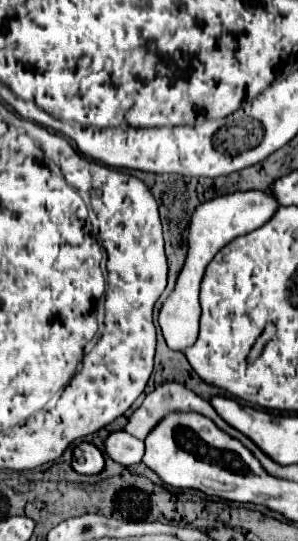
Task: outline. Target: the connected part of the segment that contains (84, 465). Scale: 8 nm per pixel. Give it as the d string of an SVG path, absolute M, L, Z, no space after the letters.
M81 443L73 451L73 469L81 475L97 475L105 469L105 457L103 451L99 451L91 443Z

